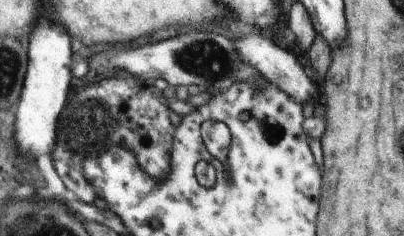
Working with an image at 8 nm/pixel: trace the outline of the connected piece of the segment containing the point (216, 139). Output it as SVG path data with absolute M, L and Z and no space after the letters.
M208 119L199 126L199 135L203 145L209 152L209 156L214 157L224 165L226 182L231 184L230 168L228 168L226 163L231 139L227 126L223 122Z

